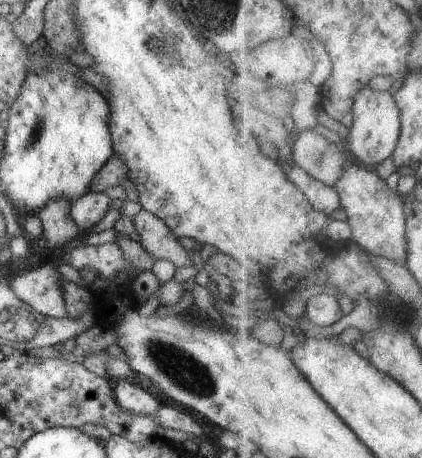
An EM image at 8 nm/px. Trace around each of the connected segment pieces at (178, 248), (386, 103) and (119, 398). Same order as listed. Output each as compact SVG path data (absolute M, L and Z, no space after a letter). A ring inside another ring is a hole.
M141 209L133 218L133 223L136 232L140 235L139 243L144 247L144 250L149 255L152 255L154 260L166 259L173 262L176 267L188 267L192 274L198 269L193 264L191 254L180 245L177 236L158 218L155 214Z
M368 86L356 97L355 123L348 136L349 150L364 164L378 166L394 157L403 137L403 111L391 91L375 90Z
M126 379L116 384L113 395L120 407L136 415L154 415L162 405L150 395L150 391Z

